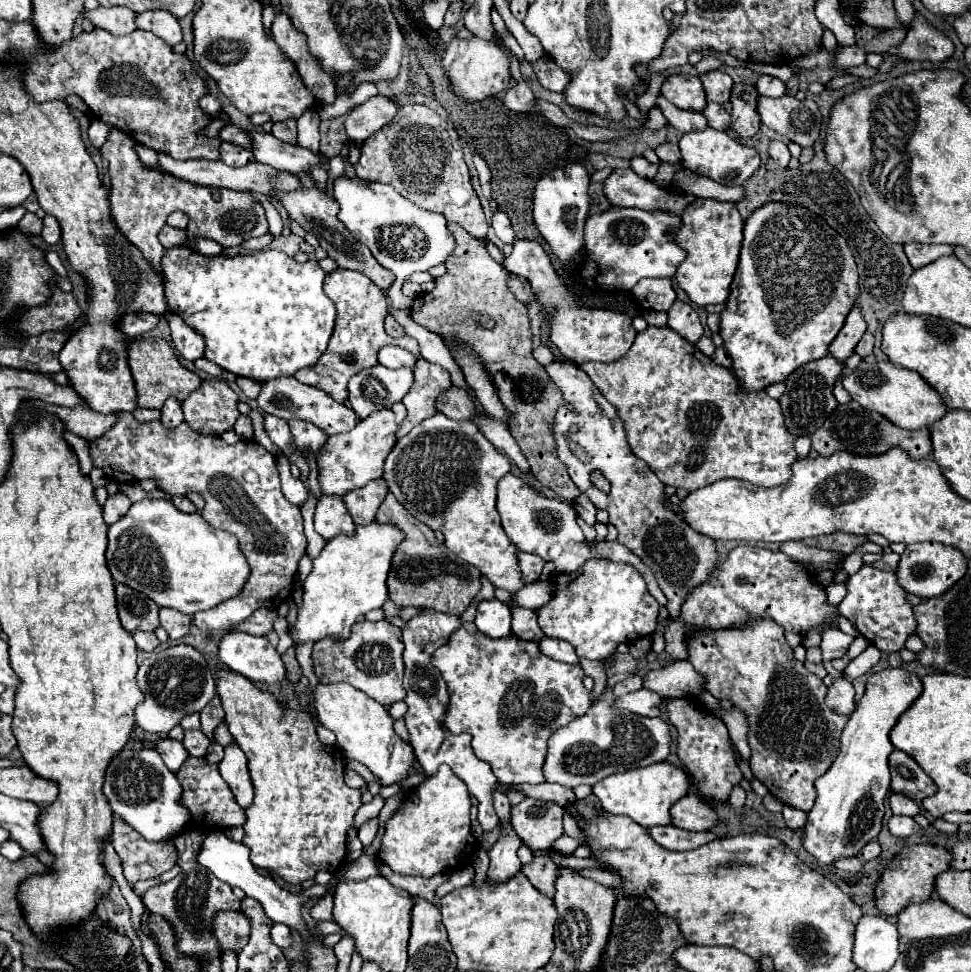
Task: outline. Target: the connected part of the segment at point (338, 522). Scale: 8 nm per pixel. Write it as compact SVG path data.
M322 496L316 504L314 528L324 540L332 540L338 534L354 534L354 520L348 514L348 508L342 496Z

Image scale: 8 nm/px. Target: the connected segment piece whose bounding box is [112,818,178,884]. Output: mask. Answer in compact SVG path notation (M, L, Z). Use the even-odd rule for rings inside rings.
M120 818L114 820L112 844L122 860L128 884L160 876L162 872L174 868L178 858L176 846L172 842L144 842L144 838Z

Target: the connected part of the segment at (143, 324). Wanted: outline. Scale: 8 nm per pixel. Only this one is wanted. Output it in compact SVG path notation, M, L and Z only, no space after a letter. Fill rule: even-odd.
M136 312L136 314L128 314L124 316L120 330L126 332L128 336L140 336L152 328L156 328L160 316L158 314L146 314L146 312Z

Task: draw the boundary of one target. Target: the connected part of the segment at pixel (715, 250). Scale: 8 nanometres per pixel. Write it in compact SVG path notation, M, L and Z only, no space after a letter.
M698 198L684 210L680 218L682 224L674 232L674 238L676 244L686 250L686 258L674 274L678 286L686 290L690 300L698 306L724 304L730 294L730 282L738 268L738 256L742 248L744 220L736 210L736 204Z

